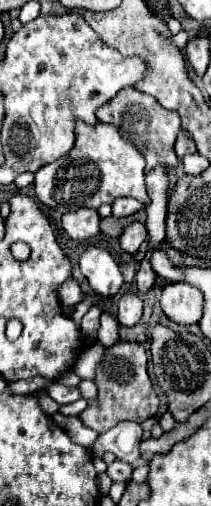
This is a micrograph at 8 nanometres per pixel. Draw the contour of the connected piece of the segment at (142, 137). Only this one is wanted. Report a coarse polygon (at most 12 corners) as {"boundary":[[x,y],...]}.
{"boundary":[[124,87],[104,103],[100,123],[156,165],[178,167],[180,117],[154,97]]}

